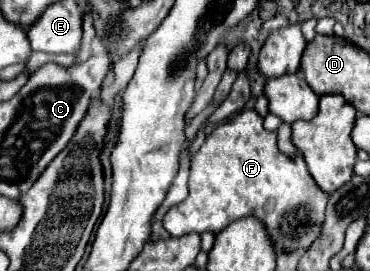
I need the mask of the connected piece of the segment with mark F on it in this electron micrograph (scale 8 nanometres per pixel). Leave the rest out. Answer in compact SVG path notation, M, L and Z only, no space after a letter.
M241 110L233 120L219 124L191 156L189 196L163 216L171 236L189 232L219 232L241 216L255 216L273 236L277 252L305 252L321 230L327 194L317 188L305 162L295 162L277 148L277 134L263 128L255 110Z

